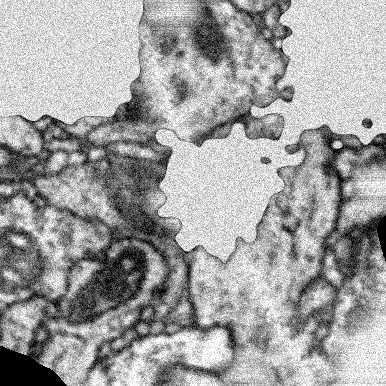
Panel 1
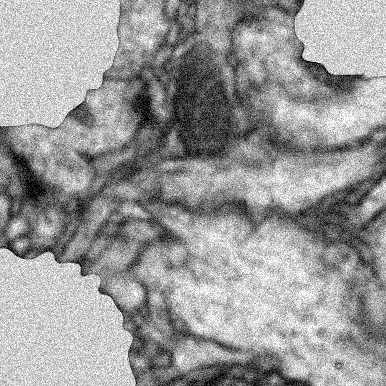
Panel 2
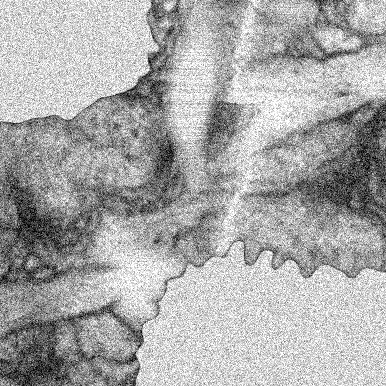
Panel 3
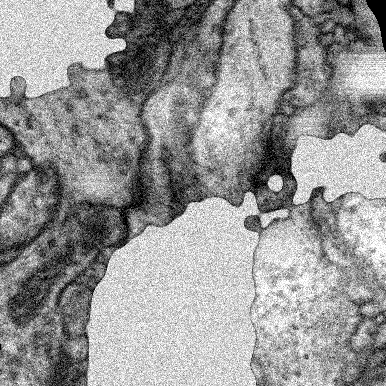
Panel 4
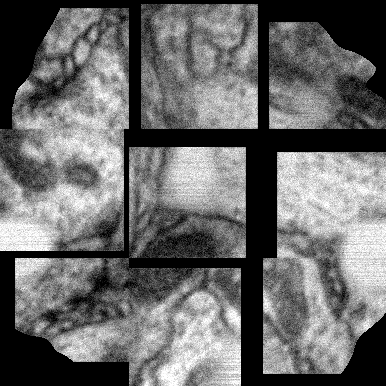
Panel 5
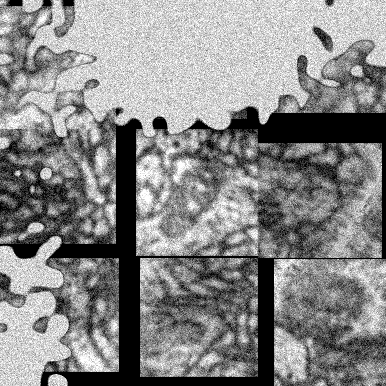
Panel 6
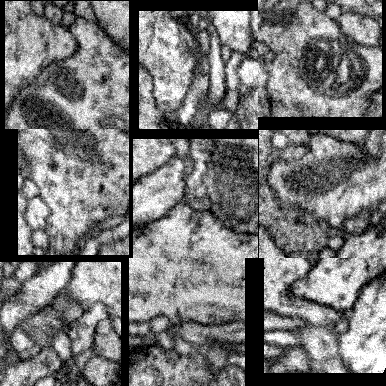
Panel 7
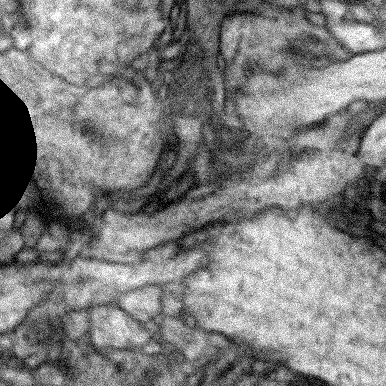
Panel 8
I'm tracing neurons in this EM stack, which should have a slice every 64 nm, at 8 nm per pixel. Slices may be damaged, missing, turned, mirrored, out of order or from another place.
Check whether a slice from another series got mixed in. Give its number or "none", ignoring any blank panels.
6

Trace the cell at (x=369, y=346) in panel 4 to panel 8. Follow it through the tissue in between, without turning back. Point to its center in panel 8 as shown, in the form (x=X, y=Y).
(x=3, y=41)

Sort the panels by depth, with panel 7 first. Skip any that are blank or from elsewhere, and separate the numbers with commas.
7, 1, 5, 2, 8, 3, 4

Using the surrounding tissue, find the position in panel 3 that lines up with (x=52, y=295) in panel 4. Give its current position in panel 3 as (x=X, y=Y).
(x=129, y=369)

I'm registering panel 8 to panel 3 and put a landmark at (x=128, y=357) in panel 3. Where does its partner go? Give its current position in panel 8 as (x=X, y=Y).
(x=137, y=345)

